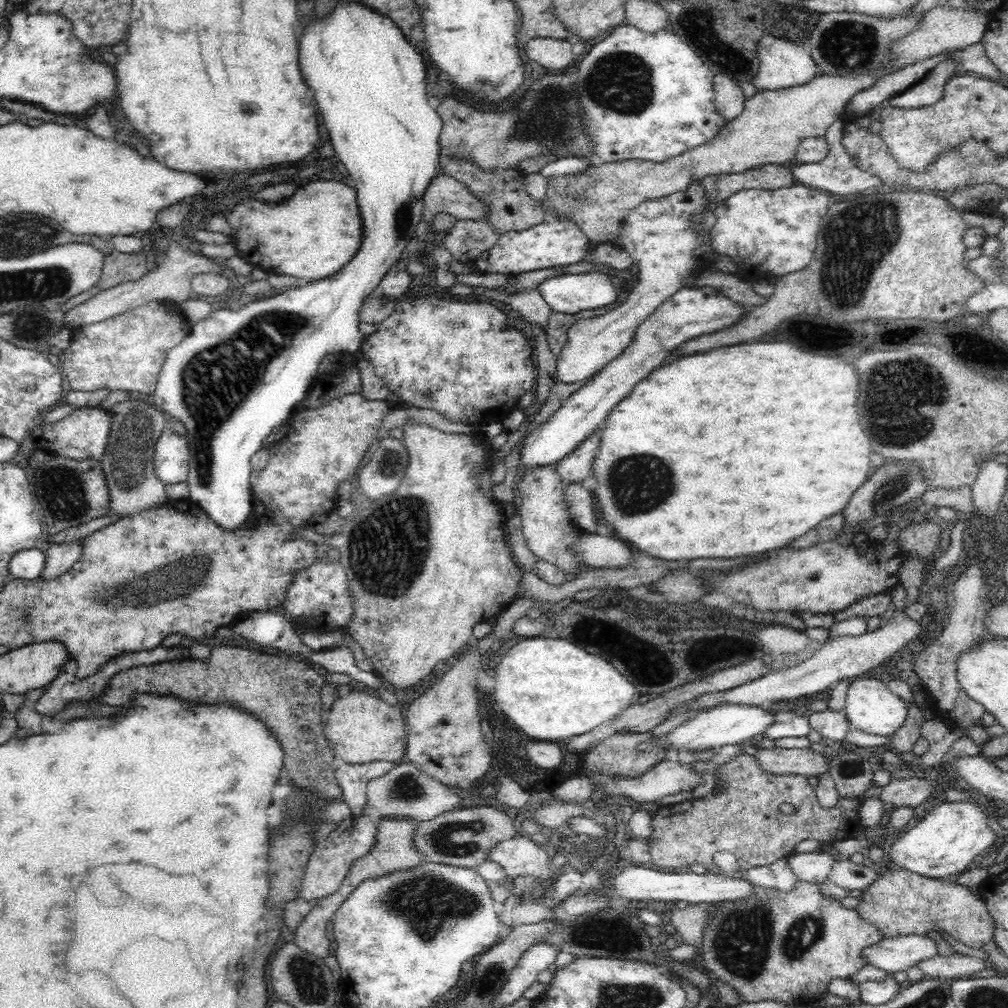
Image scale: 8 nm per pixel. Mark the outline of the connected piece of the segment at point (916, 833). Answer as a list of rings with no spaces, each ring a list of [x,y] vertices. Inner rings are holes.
[[[951,802],[937,805],[916,826],[904,832],[889,848],[891,864],[930,879],[952,879],[963,873],[976,856],[994,847],[997,836],[988,826],[986,812],[968,802]]]

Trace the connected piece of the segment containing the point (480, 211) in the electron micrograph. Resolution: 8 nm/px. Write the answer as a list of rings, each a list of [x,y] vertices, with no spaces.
[[[437,174],[424,193],[421,219],[432,227],[434,217],[440,213],[458,220],[481,220],[486,212],[485,204],[462,183],[451,176]]]

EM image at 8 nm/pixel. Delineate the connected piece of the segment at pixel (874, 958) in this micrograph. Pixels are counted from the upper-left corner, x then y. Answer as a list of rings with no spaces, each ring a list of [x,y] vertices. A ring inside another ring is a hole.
[[[908,935],[883,938],[875,946],[865,949],[862,954],[868,965],[893,974],[906,971],[922,960],[937,956],[937,951],[932,938],[923,935]]]

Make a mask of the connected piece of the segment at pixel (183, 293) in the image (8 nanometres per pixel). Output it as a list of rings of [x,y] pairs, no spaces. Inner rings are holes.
[[[172,242],[166,251],[164,262],[156,269],[146,273],[142,278],[135,281],[126,281],[112,288],[103,290],[94,295],[90,300],[82,302],[64,312],[62,316],[62,328],[69,327],[76,329],[89,323],[97,323],[108,320],[124,311],[142,306],[152,301],[173,301],[175,304],[184,302],[189,297],[190,280],[194,274],[203,272],[222,273],[224,267],[216,260],[202,257],[201,255],[190,254]]]

